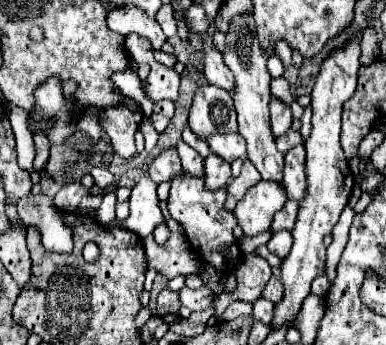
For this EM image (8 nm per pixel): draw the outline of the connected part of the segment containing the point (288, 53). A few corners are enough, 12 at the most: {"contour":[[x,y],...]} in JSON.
{"contour":[[286,40],[274,44],[274,54],[290,66],[292,50]]}

